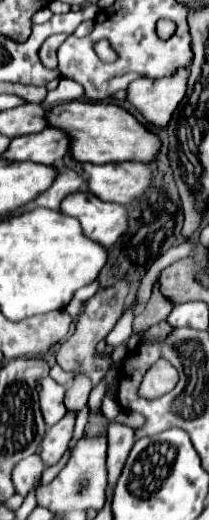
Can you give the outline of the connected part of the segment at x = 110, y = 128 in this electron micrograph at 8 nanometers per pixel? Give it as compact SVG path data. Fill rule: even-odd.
M70 101L48 111L52 127L64 129L72 137L72 157L80 163L118 163L118 161L154 161L162 141L144 123L126 109L112 103Z

